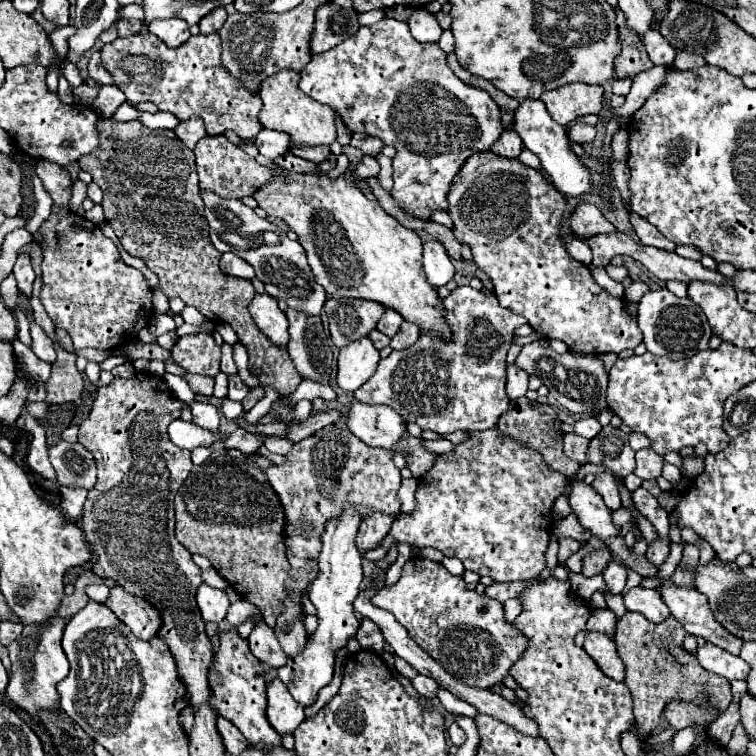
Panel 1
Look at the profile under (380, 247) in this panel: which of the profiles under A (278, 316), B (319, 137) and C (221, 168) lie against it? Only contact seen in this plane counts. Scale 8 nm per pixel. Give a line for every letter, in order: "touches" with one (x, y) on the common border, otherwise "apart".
A: apart
B: apart
C: touches (264, 184)

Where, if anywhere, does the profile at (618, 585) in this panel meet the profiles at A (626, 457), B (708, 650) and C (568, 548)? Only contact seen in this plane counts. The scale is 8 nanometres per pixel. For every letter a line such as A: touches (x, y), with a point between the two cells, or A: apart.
A: apart
B: apart
C: apart

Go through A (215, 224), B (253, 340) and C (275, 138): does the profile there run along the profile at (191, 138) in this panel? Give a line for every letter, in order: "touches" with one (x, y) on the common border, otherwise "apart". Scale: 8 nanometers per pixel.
A: apart
B: touches (182, 140)
C: apart

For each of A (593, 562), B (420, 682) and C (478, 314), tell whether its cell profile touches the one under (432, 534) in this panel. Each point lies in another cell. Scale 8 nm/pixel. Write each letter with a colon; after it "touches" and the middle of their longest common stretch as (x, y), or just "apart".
A: apart
B: apart
C: touches (482, 430)

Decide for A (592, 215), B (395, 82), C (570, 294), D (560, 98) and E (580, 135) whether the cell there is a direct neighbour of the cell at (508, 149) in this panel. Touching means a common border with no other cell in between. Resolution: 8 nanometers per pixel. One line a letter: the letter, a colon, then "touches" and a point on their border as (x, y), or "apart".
A: apart
B: touches (496, 139)
C: touches (502, 155)
D: apart
E: apart

